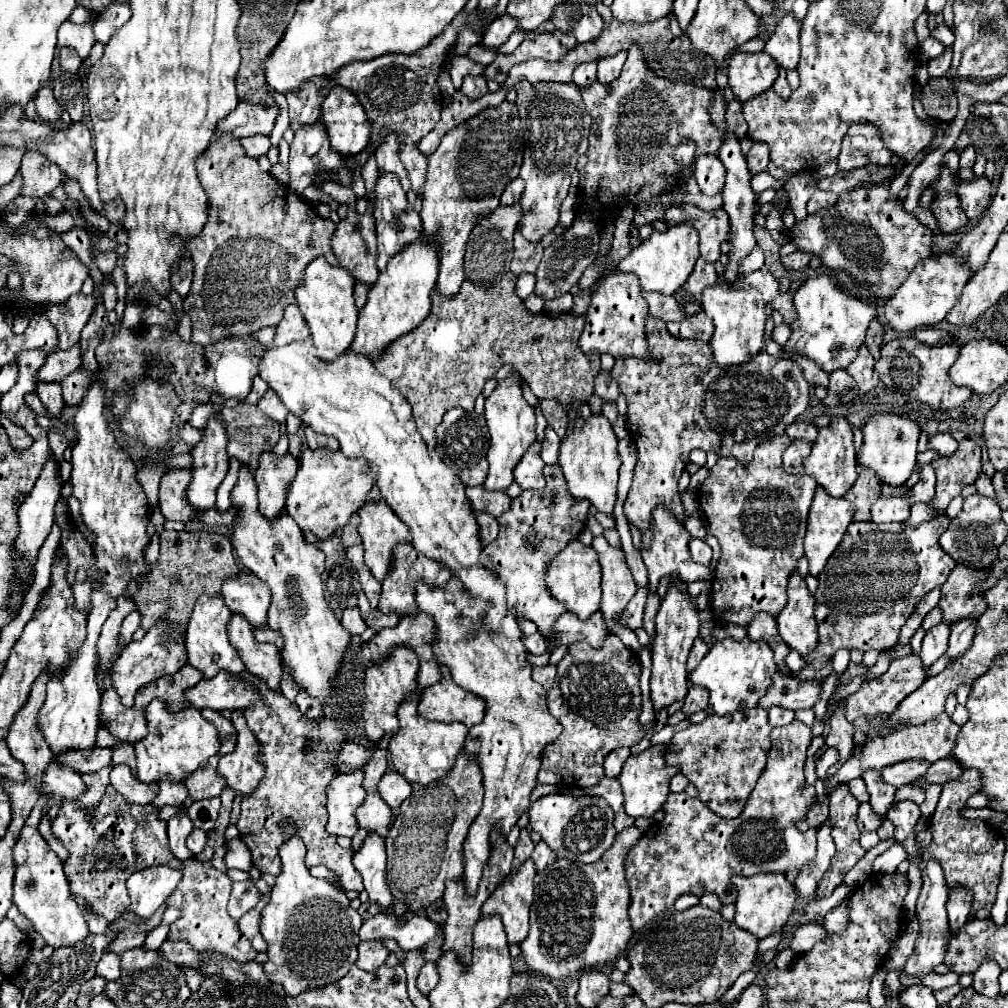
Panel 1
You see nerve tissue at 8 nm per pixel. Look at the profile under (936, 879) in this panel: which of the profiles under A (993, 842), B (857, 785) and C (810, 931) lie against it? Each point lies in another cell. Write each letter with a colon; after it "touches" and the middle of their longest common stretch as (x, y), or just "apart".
A: touches (942, 870)
B: apart
C: apart

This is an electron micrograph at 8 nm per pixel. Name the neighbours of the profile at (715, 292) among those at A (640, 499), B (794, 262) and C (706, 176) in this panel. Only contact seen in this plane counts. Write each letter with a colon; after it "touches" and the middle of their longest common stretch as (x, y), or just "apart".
A: touches (730, 365)
B: apart
C: apart

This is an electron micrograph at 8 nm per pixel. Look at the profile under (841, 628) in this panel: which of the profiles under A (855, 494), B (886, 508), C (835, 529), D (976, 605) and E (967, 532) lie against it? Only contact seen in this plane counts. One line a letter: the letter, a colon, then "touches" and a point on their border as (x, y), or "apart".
A: touches (861, 521)
B: touches (885, 523)
C: touches (834, 549)
D: touches (949, 574)
E: touches (943, 548)

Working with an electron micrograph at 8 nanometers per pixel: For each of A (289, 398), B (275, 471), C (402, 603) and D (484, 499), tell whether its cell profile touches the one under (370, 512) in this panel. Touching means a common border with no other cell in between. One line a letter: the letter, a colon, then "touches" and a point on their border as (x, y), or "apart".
A: touches (394, 512)
B: apart
C: touches (393, 558)
D: apart

